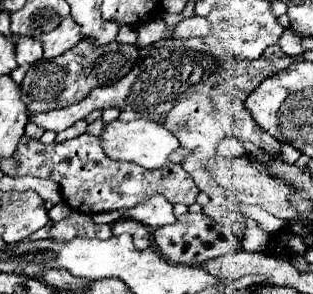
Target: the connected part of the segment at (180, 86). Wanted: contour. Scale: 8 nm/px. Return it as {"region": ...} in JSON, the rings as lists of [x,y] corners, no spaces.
{"region":[[[212,33],[207,37],[195,37],[195,39],[165,39],[157,41],[149,47],[143,47],[143,53],[139,53],[139,61],[135,63],[135,69],[127,73],[121,81],[115,85],[103,87],[103,89],[93,89],[83,101],[69,105],[65,109],[55,109],[49,113],[37,113],[31,119],[49,131],[61,133],[73,123],[85,119],[91,111],[95,109],[119,109],[119,111],[139,111],[139,113],[149,113],[149,115],[159,115],[159,121],[165,121],[169,111],[179,103],[191,97],[193,93],[203,93],[211,99],[215,111],[227,113],[231,117],[229,123],[229,135],[241,139],[241,141],[251,141],[263,151],[267,151],[271,157],[277,157],[281,153],[281,143],[265,133],[251,117],[251,113],[245,109],[245,99],[251,95],[251,91],[267,77],[273,77],[275,73],[287,69],[295,59],[285,55],[279,45],[271,45],[265,49],[265,53],[259,59],[245,61],[233,53],[229,37],[227,39],[218,38]]]}

